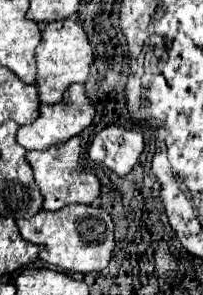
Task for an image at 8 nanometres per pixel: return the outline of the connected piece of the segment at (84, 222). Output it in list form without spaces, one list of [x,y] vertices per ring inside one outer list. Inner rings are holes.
[[[67,205],[67,209],[59,209],[55,213],[41,209],[29,219],[19,219],[17,227],[25,241],[43,245],[43,249],[39,251],[41,261],[63,271],[75,273],[103,271],[115,247],[113,221],[109,213],[97,205]]]

